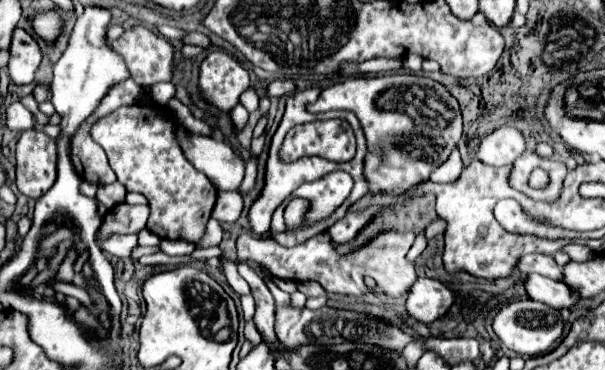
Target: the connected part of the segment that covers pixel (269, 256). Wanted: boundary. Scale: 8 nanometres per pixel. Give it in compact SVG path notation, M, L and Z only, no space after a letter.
M272 224L272 232L262 238L251 237L250 233L241 234L237 240L237 259L253 261L256 264L266 266L274 276L278 278L294 278L294 280L316 280L320 282L328 292L336 294L360 294L366 290L364 278L372 276L378 282L378 288L382 288L390 296L400 296L408 288L412 288L416 280L414 264L406 260L408 250L414 244L412 232L394 232L384 230L376 234L368 244L356 248L350 254L338 254L334 246L282 246L278 244L272 234L276 232L276 224Z

